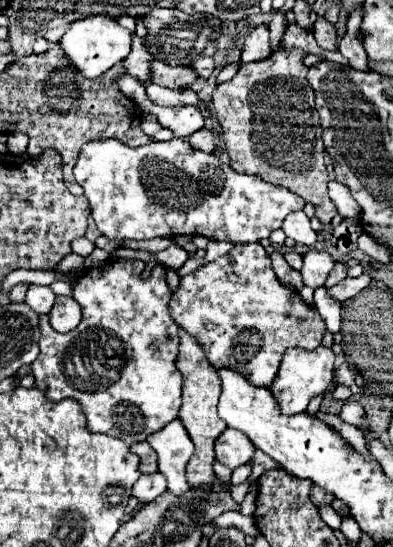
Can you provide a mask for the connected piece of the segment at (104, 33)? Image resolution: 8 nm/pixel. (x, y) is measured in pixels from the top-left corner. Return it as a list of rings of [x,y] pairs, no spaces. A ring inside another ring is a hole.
[[[88,16],[72,22],[72,26],[60,38],[60,48],[66,60],[70,60],[70,64],[82,72],[82,76],[98,78],[100,74],[104,74],[106,70],[110,70],[114,64],[122,62],[130,54],[130,38],[132,38],[132,32],[122,28],[114,18]]]

